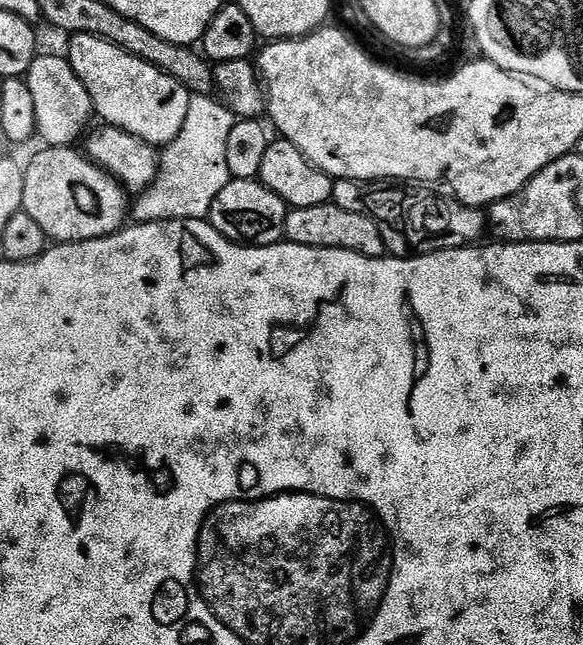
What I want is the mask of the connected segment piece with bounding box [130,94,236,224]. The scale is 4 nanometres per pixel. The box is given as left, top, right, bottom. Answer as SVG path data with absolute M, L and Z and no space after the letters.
M194 94L182 130L161 151L152 183L131 207L133 221L152 224L154 221L207 219L214 198L231 180L226 147L235 121L236 117L219 99Z

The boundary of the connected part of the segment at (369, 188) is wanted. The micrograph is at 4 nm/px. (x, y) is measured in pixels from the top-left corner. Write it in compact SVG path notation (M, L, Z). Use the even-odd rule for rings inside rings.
M338 180L332 181L331 203L350 210L353 214L368 214L382 234L385 249L393 257L405 255L404 248L413 253L440 252L443 248L463 248L477 243L486 228L486 216L479 208L453 198L427 192L427 187L416 182L390 180Z

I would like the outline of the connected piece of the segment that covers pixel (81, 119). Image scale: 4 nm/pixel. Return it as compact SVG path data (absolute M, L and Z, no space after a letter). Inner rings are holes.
M37 55L30 66L26 83L34 98L34 114L36 115L36 131L39 139L44 139L45 145L53 148L62 148L75 145L76 139L85 135L89 127L88 119L93 119L94 113L90 94L86 94L86 86L78 82L78 74L68 64L63 55ZM85 127L85 128L84 128Z

